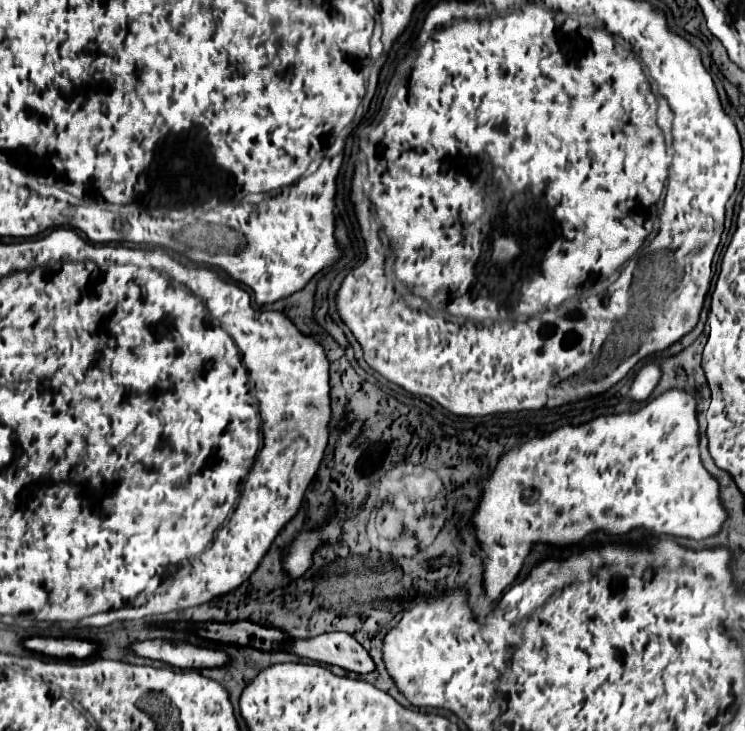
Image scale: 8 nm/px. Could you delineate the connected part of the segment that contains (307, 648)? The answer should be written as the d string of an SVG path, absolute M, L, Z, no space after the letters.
M347 632L321 634L311 640L291 640L285 650L315 662L341 666L357 674L369 674L375 670L375 662L369 652Z

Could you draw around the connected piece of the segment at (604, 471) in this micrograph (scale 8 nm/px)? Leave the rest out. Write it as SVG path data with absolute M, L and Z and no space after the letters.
M671 388L667 392L663 392L661 396L657 396L655 400L649 400L647 406L641 406L635 412L621 412L621 414L607 414L601 418L593 418L587 424L567 424L561 426L553 432L547 434L539 434L519 446L513 446L511 450L503 452L497 466L487 474L479 478L479 490L481 490L481 502L477 504L477 510L471 518L471 524L475 528L475 538L479 548L485 552L485 562L483 562L483 588L489 600L499 600L503 590L507 586L511 586L519 572L523 570L525 558L529 556L529 552L533 552L533 548L537 544L549 544L555 548L569 548L569 546L577 546L581 544L589 534L593 532L605 532L607 536L625 536L633 530L643 530L649 534L667 534L667 536L679 536L679 538L693 538L693 540L703 540L709 536L717 536L723 526L725 520L729 518L725 506L723 506L723 498L721 498L721 490L719 490L719 482L705 470L701 456L699 456L699 424L697 424L697 398L685 390L679 388Z

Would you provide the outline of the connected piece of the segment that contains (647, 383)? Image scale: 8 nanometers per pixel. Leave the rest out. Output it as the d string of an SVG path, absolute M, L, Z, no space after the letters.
M647 364L635 378L633 386L631 386L631 392L629 396L635 400L635 402L641 402L641 400L647 400L649 394L653 392L653 388L657 386L661 378L661 366L659 364Z

